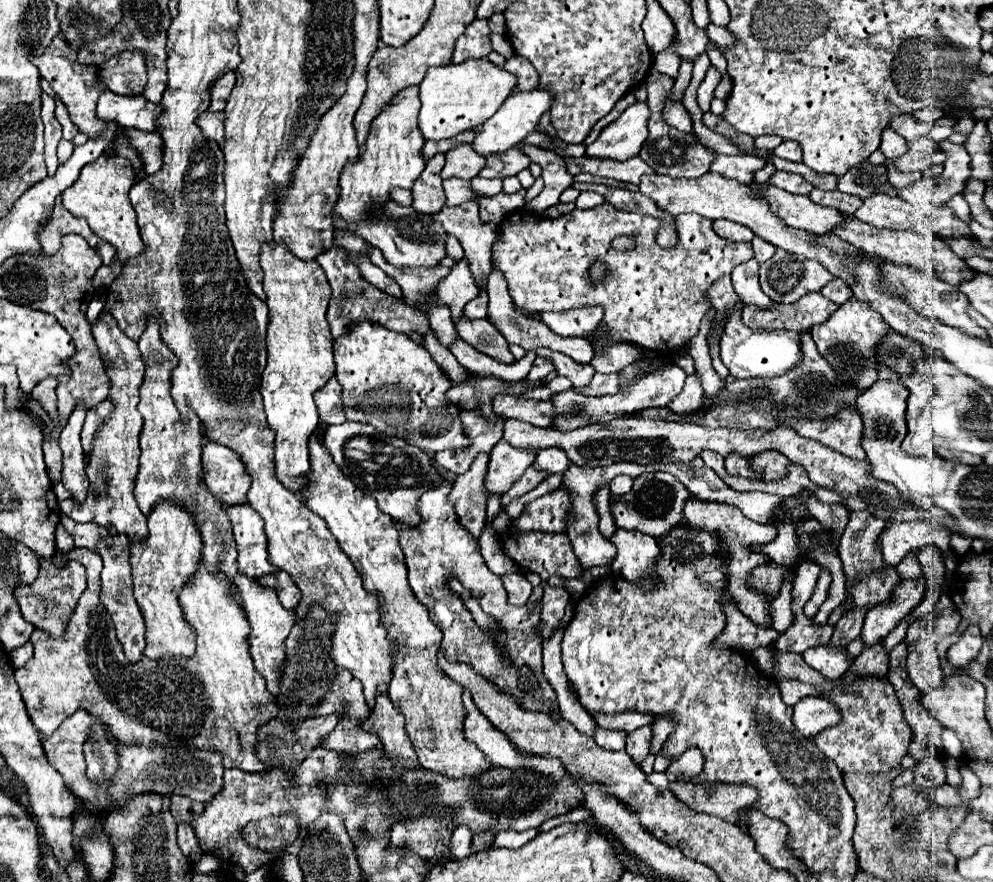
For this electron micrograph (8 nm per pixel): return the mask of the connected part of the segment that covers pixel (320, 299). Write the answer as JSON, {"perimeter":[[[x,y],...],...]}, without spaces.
{"perimeter":[[[262,247],[260,265],[264,269],[264,291],[268,295],[268,365],[262,373],[260,393],[264,397],[264,413],[268,427],[276,433],[276,477],[290,491],[306,485],[310,471],[308,439],[320,425],[314,405],[316,389],[322,389],[334,375],[332,335],[326,321],[330,301],[330,285],[324,269],[314,261],[300,261],[286,247]]]}

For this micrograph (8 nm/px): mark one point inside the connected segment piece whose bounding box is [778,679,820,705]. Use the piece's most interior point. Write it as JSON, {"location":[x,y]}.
{"location":[791,691]}

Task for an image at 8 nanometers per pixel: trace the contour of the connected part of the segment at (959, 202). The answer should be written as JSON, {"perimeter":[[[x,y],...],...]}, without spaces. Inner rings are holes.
{"perimeter":[[[958,193],[958,195],[954,195],[954,197],[950,199],[950,209],[954,211],[956,217],[960,217],[960,219],[966,221],[966,223],[970,223],[970,205],[968,205],[966,199],[962,197],[962,193]]]}

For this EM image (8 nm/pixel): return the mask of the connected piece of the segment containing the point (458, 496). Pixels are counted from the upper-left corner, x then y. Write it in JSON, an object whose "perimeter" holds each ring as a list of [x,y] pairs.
{"perimeter":[[[480,453],[470,469],[456,477],[454,487],[448,495],[456,507],[460,521],[476,539],[486,525],[488,493],[484,493],[484,469],[488,469],[488,453]]]}

